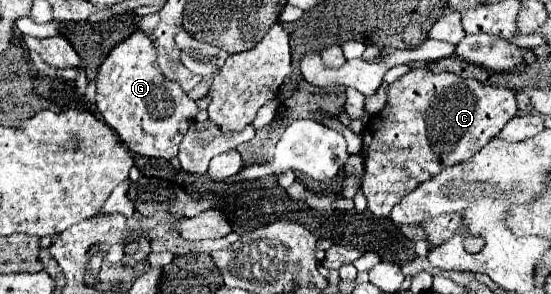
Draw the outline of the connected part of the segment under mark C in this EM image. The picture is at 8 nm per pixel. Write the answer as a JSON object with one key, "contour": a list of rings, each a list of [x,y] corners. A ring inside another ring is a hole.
{"contour":[[[424,66],[408,70],[394,84],[388,86],[386,106],[370,116],[362,134],[362,156],[364,156],[364,182],[362,192],[368,200],[368,210],[378,218],[388,218],[392,208],[400,204],[400,200],[410,194],[416,186],[440,174],[444,168],[456,166],[464,160],[470,160],[478,150],[482,150],[502,128],[504,124],[516,116],[518,106],[514,92],[508,88],[482,86],[476,80],[466,80],[456,74],[434,74]]]}

